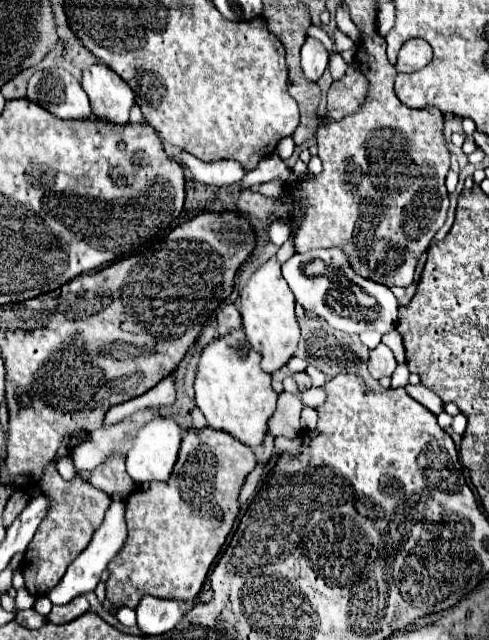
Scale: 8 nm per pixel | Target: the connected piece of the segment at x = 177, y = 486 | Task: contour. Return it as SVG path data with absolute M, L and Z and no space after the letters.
M205 427L205 429L189 429L185 435L183 435L183 443L181 443L181 449L179 449L179 459L175 463L175 469L169 477L169 481L165 483L151 483L151 487L147 491L137 491L133 493L129 499L127 499L127 513L125 513L125 519L127 519L127 529L129 529L129 537L127 537L127 543L125 547L119 551L119 555L109 563L109 579L105 581L105 587L107 587L107 601L115 607L131 607L135 609L141 601L143 595L153 595L153 597L161 597L161 599L175 599L175 601L193 601L197 597L197 593L201 591L205 579L207 579L207 573L215 561L215 557L219 555L227 535L231 533L233 529L233 523L235 523L235 517L239 513L239 491L241 491L241 485L245 483L245 477L255 469L257 461L255 461L255 453L243 445L241 441L233 441L233 437L225 431L215 431L211 427Z

